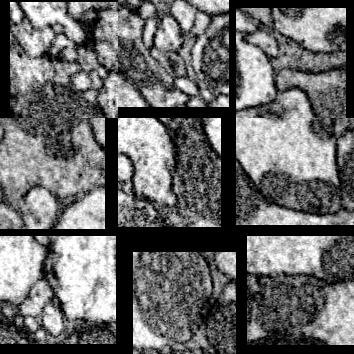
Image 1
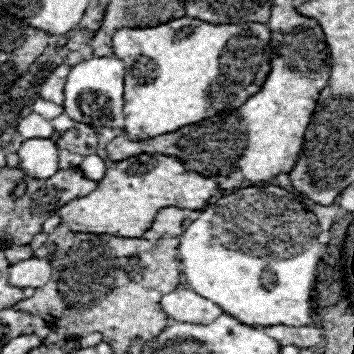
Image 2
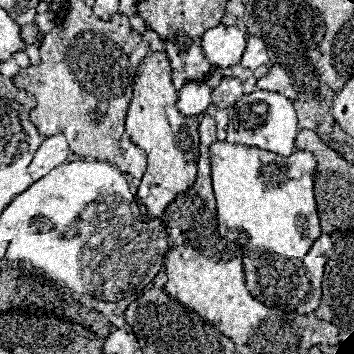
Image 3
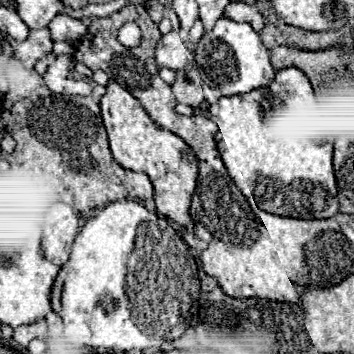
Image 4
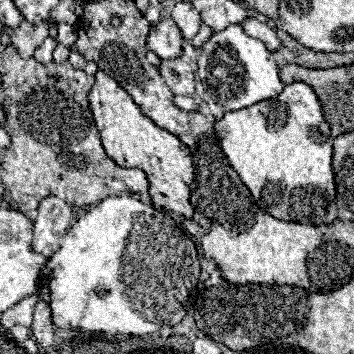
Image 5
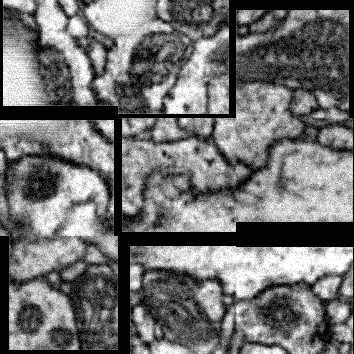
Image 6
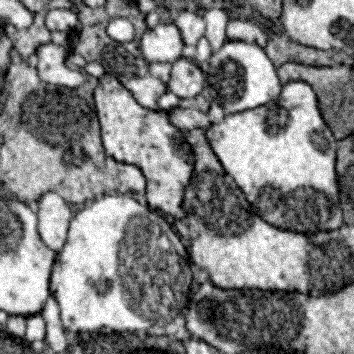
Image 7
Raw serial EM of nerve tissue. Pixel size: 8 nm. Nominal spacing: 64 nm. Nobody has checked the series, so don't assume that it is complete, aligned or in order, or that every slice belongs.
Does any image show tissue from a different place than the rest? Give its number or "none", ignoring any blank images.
6

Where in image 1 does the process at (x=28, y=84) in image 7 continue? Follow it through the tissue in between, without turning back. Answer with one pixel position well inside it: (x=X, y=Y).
(x=47, y=139)

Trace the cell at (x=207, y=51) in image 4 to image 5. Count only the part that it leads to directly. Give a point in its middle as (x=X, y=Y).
(x=240, y=69)

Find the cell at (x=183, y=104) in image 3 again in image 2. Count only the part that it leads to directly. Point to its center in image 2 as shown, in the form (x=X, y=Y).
(x=93, y=165)

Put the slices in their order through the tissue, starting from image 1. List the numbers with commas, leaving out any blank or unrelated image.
1, 5, 4, 7, 2, 3

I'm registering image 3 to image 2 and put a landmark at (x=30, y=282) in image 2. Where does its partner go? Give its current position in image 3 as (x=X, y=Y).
(x=98, y=5)

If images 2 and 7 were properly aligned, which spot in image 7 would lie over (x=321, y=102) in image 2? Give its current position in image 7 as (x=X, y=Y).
(x=286, y=297)

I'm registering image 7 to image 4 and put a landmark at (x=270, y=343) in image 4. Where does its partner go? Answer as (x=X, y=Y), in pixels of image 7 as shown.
(x=261, y=331)

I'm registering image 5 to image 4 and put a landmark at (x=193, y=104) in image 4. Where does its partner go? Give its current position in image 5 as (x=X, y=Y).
(x=186, y=96)

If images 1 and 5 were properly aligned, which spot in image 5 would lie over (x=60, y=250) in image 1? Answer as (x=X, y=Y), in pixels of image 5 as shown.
(x=60, y=260)

